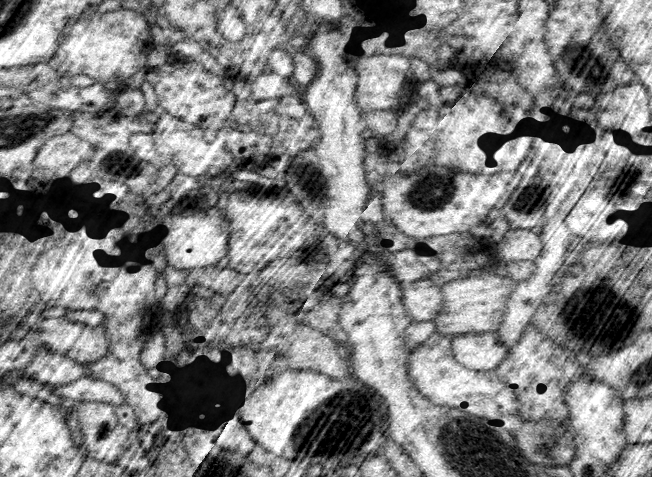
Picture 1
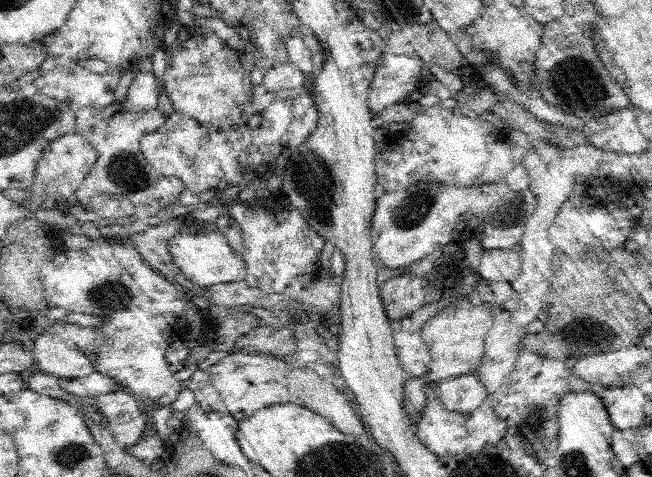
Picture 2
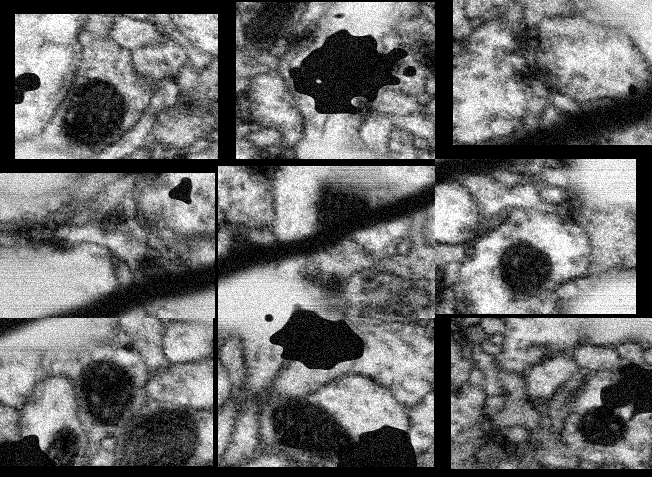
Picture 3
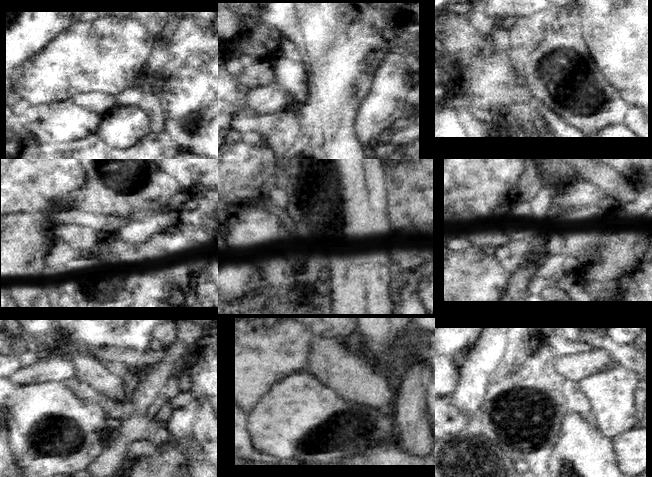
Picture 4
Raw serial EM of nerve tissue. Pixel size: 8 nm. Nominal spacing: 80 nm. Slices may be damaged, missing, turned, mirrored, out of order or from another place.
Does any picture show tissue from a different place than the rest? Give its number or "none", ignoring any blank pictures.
none

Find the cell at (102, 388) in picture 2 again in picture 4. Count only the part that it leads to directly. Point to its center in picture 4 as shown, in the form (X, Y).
(50, 369)

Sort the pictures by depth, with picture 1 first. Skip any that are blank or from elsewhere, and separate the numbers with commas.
1, 2, 3, 4

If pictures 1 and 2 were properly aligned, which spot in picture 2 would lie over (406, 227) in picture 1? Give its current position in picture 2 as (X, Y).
(388, 251)

